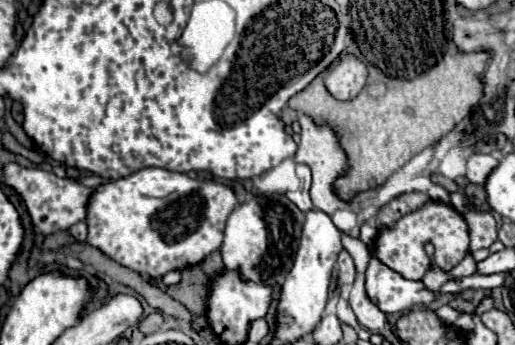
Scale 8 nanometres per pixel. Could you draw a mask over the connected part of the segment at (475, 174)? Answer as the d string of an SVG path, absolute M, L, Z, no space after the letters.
M474 153L468 157L468 167L466 167L466 177L470 183L484 185L492 169L498 165L498 159L484 155L484 153Z

